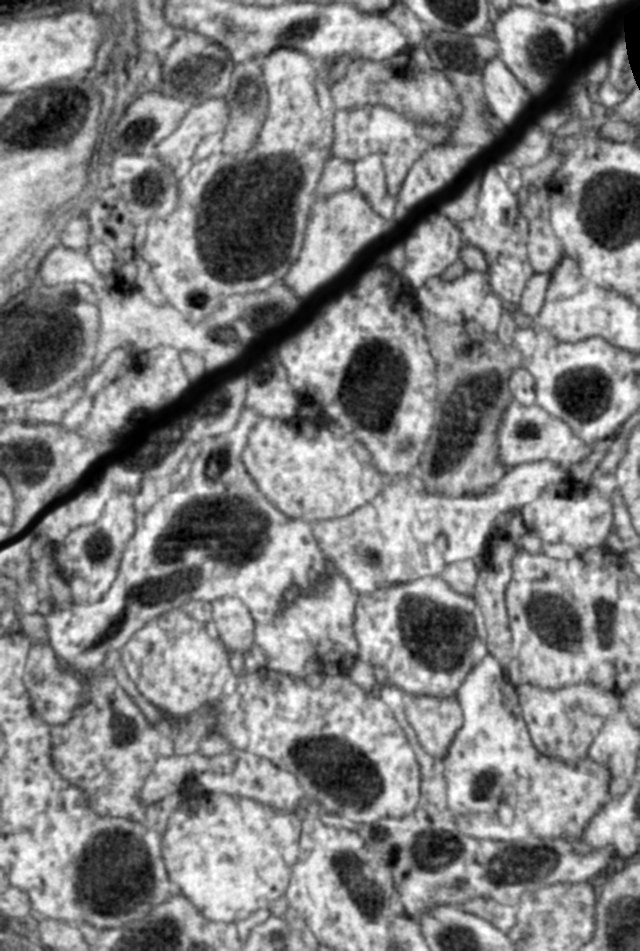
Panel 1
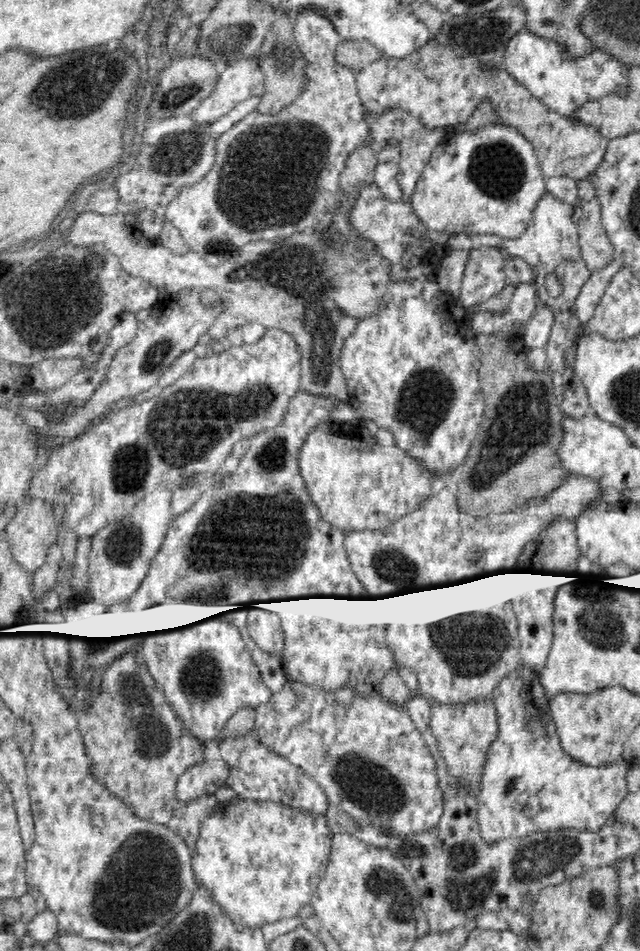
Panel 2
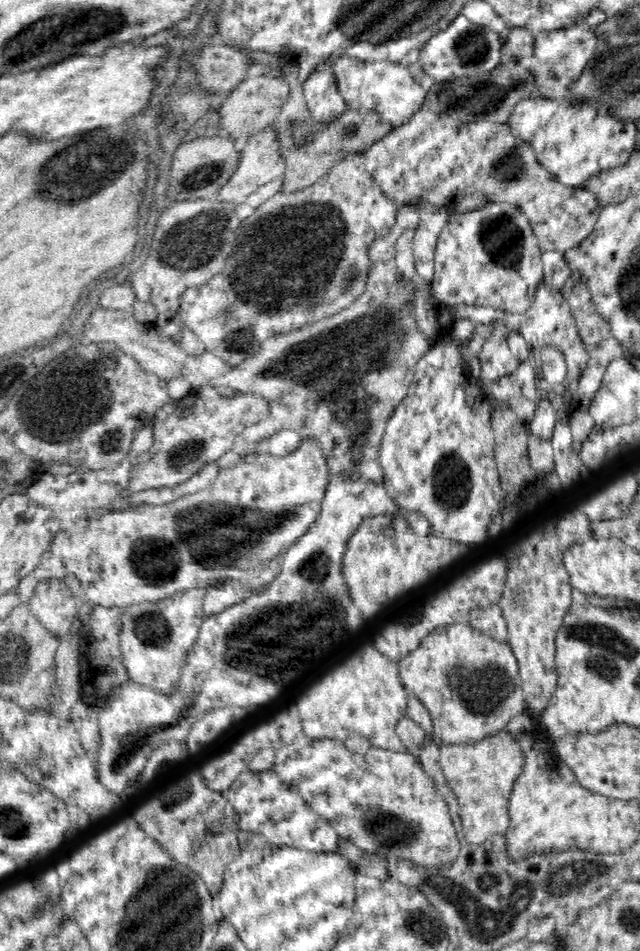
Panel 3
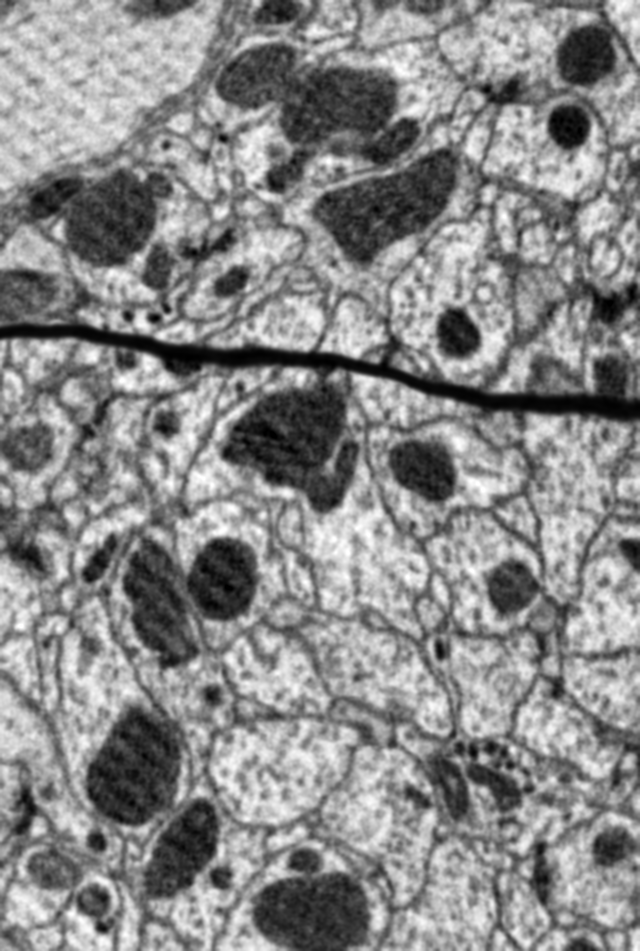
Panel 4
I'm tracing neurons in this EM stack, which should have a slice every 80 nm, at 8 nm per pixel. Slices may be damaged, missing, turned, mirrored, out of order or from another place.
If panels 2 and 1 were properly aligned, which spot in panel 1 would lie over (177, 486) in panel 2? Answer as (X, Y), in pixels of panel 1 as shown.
(139, 491)

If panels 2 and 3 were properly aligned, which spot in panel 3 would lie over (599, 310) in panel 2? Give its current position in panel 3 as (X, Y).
(596, 398)

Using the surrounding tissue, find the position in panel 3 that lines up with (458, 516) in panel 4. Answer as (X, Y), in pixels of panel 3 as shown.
(434, 634)

